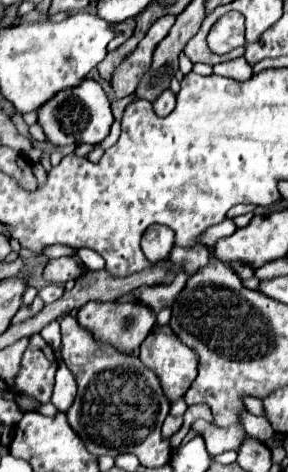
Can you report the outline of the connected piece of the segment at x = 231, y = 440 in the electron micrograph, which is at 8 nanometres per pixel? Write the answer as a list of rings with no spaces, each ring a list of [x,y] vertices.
[[[199,420],[191,426],[191,430],[203,434],[207,438],[207,448],[209,448],[209,454],[215,456],[215,454],[221,454],[225,450],[237,450],[239,448],[239,442],[243,442],[243,430],[239,426],[229,426],[227,430],[215,426],[215,424],[209,424],[205,420]]]

